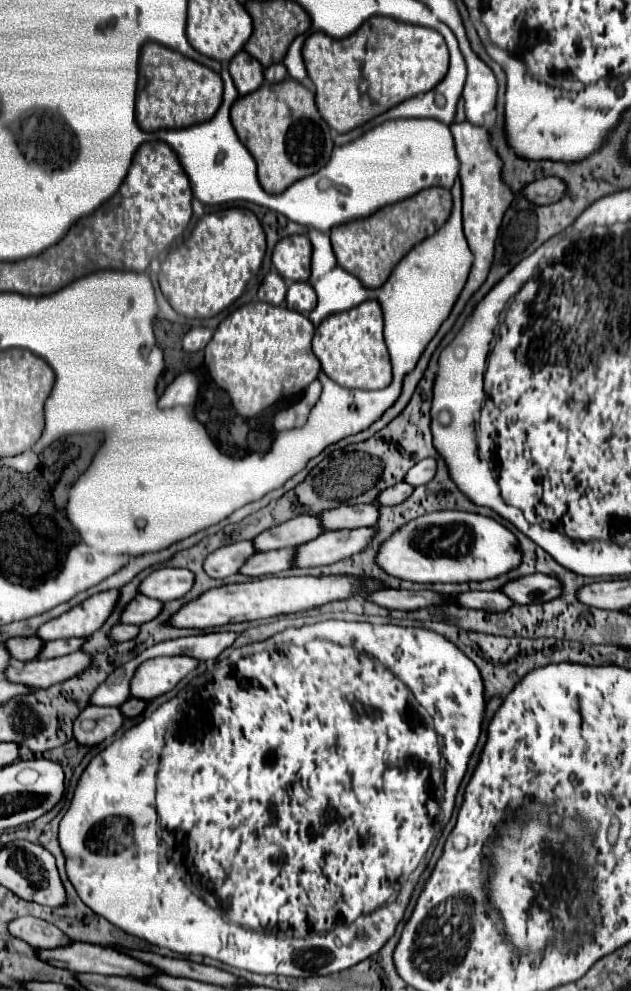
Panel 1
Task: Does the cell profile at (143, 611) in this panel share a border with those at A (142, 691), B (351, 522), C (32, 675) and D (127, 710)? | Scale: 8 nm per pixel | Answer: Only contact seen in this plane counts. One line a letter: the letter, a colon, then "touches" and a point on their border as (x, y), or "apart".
A: apart
B: apart
C: apart
D: apart

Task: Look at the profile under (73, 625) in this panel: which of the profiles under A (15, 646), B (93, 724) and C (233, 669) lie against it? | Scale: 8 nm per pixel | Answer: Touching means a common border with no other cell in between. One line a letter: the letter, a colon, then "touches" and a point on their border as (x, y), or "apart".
A: touches (40, 638)
B: apart
C: apart

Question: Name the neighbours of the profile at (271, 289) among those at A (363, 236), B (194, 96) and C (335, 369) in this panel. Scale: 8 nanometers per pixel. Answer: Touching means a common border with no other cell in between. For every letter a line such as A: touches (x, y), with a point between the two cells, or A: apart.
A: apart
B: apart
C: apart

